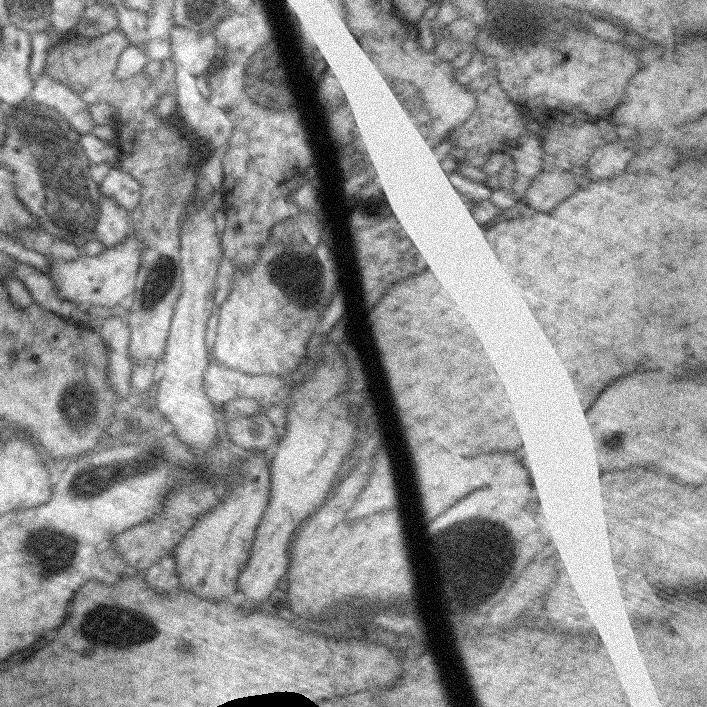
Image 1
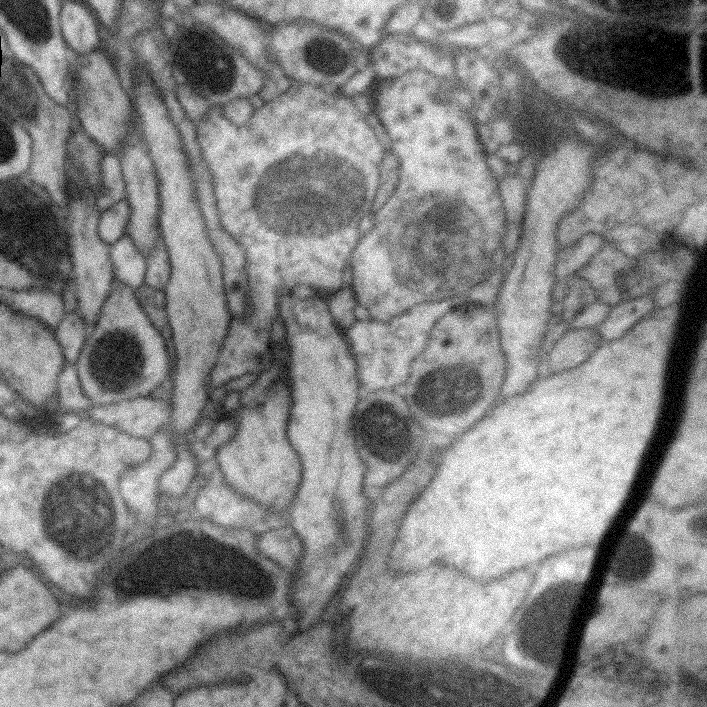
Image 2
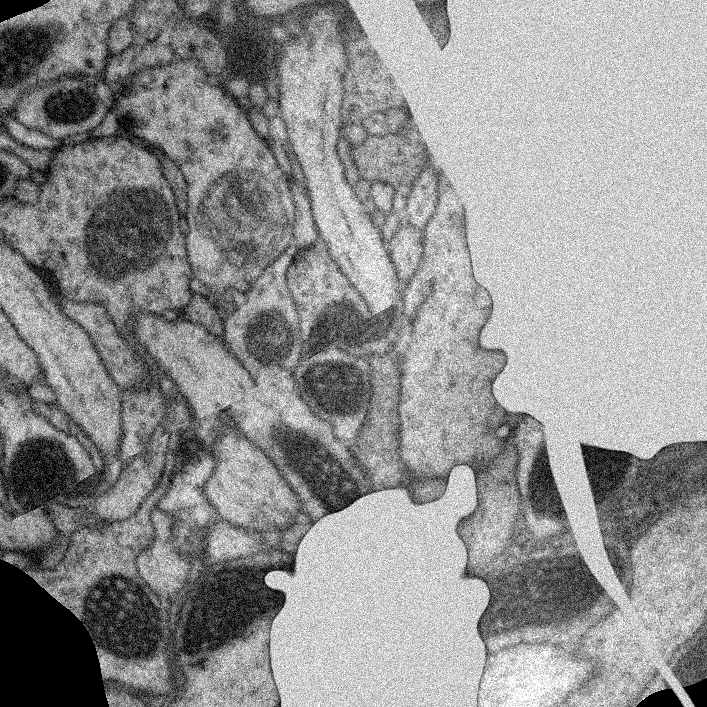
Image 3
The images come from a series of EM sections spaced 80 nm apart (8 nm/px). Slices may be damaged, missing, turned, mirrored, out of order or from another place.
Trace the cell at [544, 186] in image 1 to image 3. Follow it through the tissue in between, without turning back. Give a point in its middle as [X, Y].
[408, 249]

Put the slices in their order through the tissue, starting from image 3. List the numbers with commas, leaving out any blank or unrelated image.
3, 2, 1

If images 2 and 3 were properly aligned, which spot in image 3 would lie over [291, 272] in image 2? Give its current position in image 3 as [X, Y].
[150, 310]

